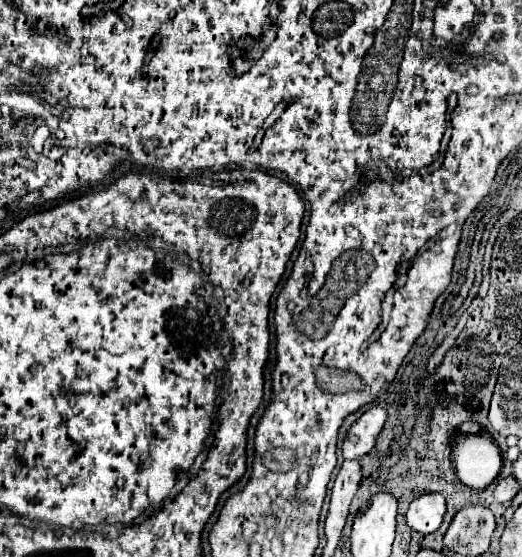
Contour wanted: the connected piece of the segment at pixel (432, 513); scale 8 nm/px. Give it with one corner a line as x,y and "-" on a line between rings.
431,492
417,496
407,510
407,526
421,534
435,532
445,516
445,498
443,494

